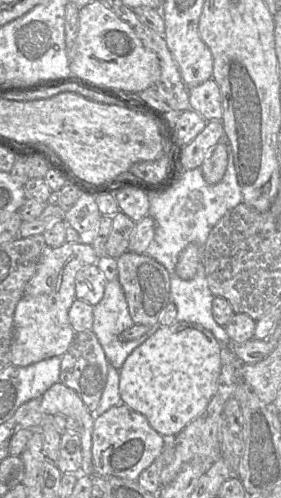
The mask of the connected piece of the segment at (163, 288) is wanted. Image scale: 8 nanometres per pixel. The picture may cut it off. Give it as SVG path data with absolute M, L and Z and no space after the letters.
M127 251L117 259L117 278L123 289L129 314L134 324L157 327L160 316L171 303L170 274L167 269L149 255Z

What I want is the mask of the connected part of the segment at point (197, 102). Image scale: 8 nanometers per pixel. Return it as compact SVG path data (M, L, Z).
M212 78L198 86L189 88L188 94L192 110L199 113L208 122L221 121L223 114L221 92Z

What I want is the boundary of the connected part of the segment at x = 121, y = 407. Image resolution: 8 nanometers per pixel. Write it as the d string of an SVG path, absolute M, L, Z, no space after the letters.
M123 403L113 406L93 423L91 448L93 472L101 477L114 476L137 481L139 475L160 455L166 439L149 425L142 414Z

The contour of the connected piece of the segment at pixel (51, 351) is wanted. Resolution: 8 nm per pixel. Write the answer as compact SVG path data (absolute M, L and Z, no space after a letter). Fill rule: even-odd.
M66 241L56 248L45 246L35 273L14 311L11 365L26 367L54 356L61 357L67 351L75 334L68 320L68 310L76 299L76 276L86 266L96 264L97 260L98 257L89 244Z

